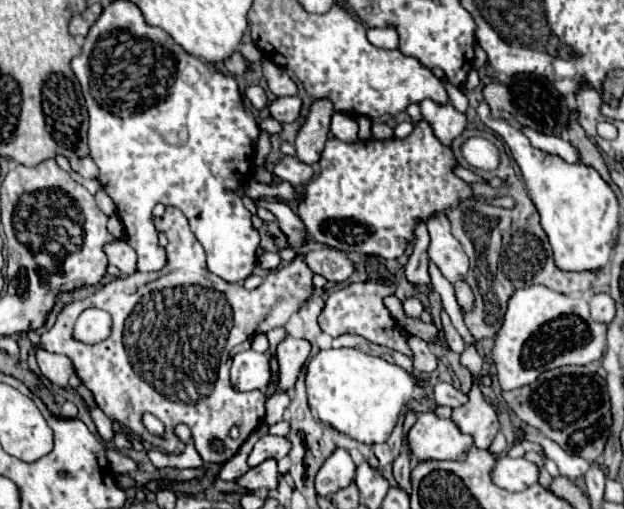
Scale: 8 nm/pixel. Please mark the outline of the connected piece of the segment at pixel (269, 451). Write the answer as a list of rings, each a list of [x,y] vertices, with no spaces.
[[[263,435],[251,455],[249,455],[249,467],[255,467],[259,463],[263,463],[265,459],[275,459],[279,461],[281,457],[285,457],[291,449],[291,441],[287,437],[277,437],[277,435]]]

